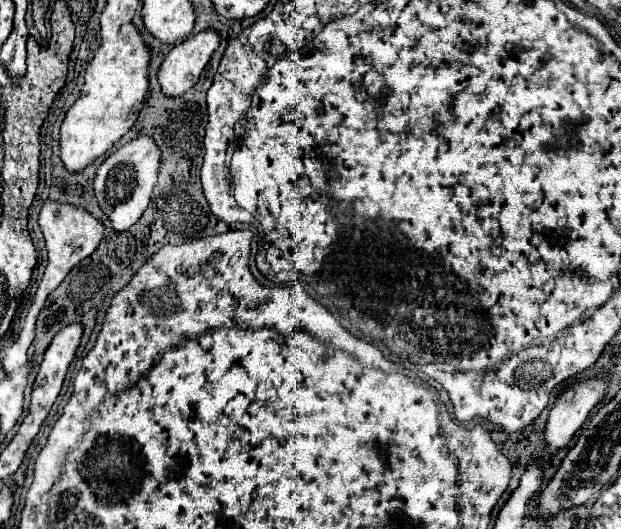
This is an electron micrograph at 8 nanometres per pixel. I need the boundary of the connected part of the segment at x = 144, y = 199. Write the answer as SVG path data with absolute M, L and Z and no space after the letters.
M138 136L124 146L120 146L114 154L110 154L96 172L94 178L94 192L100 208L110 216L114 230L124 232L128 230L146 210L152 188L158 178L160 170L160 148L152 136Z

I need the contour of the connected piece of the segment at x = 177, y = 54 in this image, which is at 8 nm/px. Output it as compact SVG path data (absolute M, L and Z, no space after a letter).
M208 28L176 44L158 70L158 82L162 90L170 96L182 96L186 90L190 90L198 82L200 72L220 42L220 32Z

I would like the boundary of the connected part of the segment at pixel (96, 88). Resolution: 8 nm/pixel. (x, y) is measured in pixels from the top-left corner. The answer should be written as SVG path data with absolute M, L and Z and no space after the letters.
M133 22L122 26L116 40L102 42L102 34L100 37L102 46L86 68L84 86L80 92L82 96L78 96L74 106L66 112L60 130L60 158L70 172L86 168L130 130L150 90L150 46L144 42Z

